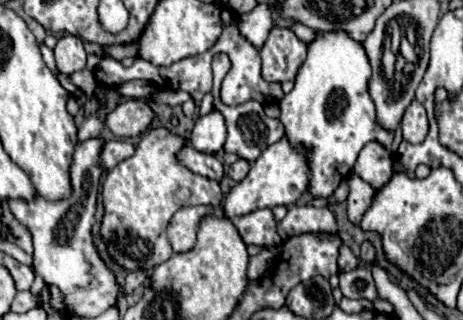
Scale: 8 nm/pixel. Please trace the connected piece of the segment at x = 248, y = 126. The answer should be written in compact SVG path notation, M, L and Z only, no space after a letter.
M218 53L218 55L212 59L214 85L212 85L212 91L210 91L210 93L214 95L214 107L224 115L226 127L228 127L228 139L226 139L226 143L224 143L224 151L236 153L238 157L246 159L248 163L254 163L268 145L272 145L272 143L276 143L278 139L284 137L284 125L280 125L278 119L268 117L268 115L264 113L262 103L258 103L258 101L246 101L244 105L234 105L234 107L224 105L224 103L220 101L220 83L222 83L222 79L224 79L224 75L226 75L228 69L230 69L230 59L228 59L228 55L226 55L226 53Z

